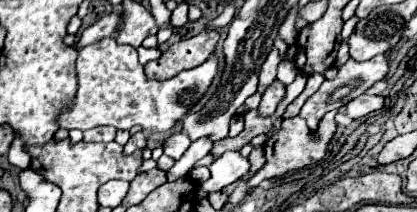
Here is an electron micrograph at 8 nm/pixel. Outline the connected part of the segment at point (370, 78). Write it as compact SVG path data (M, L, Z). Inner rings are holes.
M378 55L378 57L368 59L368 61L362 61L362 63L358 63L358 61L354 61L354 59L348 59L348 61L338 69L336 79L332 79L332 81L326 79L326 81L320 85L320 89L304 103L304 107L302 107L302 111L300 111L300 117L306 119L306 123L308 123L310 129L316 129L316 127L318 127L318 121L320 121L328 111L340 109L342 105L346 105L346 103L352 101L354 97L362 95L362 93L364 93L368 87L372 87L376 81L384 79L386 73L388 73L388 59L386 59L386 55Z

